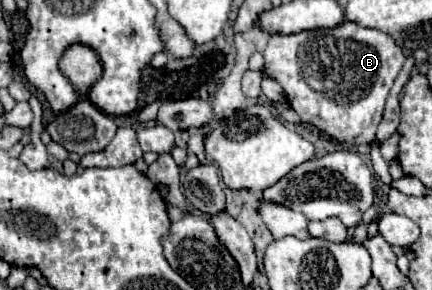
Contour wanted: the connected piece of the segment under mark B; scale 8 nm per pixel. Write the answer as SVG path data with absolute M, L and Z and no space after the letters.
M345 22L333 30L303 30L297 34L271 34L267 48L263 50L265 68L263 72L275 78L287 94L289 106L301 116L303 122L319 126L329 136L351 142L369 144L375 140L377 126L383 116L387 94L405 62L405 54L397 42L375 28L363 28L355 22Z

